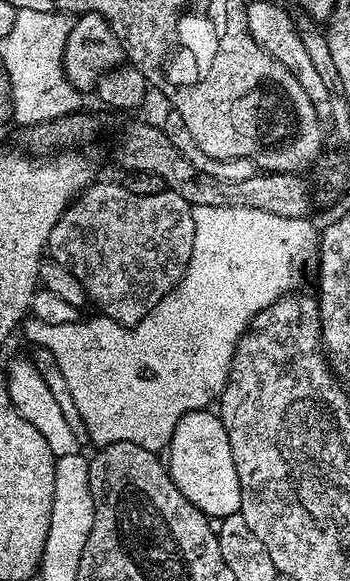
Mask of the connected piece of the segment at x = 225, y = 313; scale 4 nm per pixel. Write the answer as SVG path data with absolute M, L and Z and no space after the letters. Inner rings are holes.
M195 206L192 209L194 218L194 246L190 254L190 262L186 266L184 276L163 296L160 301L146 314L146 318L139 324L125 326L117 323L108 316L95 314L89 320L78 318L74 322L66 322L66 334L60 334L60 326L50 326L50 322L38 322L31 318L25 319L22 324L24 336L36 348L45 348L54 354L58 369L66 378L67 389L73 395L74 405L82 416L82 422L86 424L86 430L94 438L97 445L103 446L114 442L134 442L134 446L150 448L160 454L167 449L174 426L185 416L187 412L193 412L199 408L208 408L219 397L224 389L224 383L228 381L228 367L232 365L232 355L236 349L236 343L240 341L240 335L248 329L249 324L257 313L266 306L279 300L281 296L287 296L293 291L296 284L296 275L300 272L300 263L304 260L304 252L317 247L318 228L311 224L308 218L282 218L278 214L266 214L266 210L254 210L253 208L231 208L230 206Z

